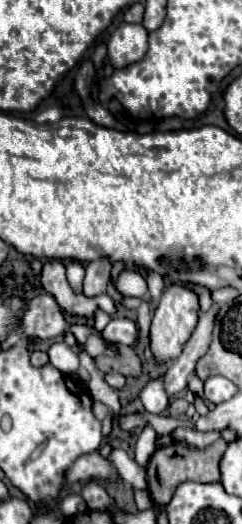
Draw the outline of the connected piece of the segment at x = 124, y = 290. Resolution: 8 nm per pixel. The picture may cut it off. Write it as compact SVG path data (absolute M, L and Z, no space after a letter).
M121 272L117 278L117 292L123 298L141 298L147 294L147 282L139 272Z

